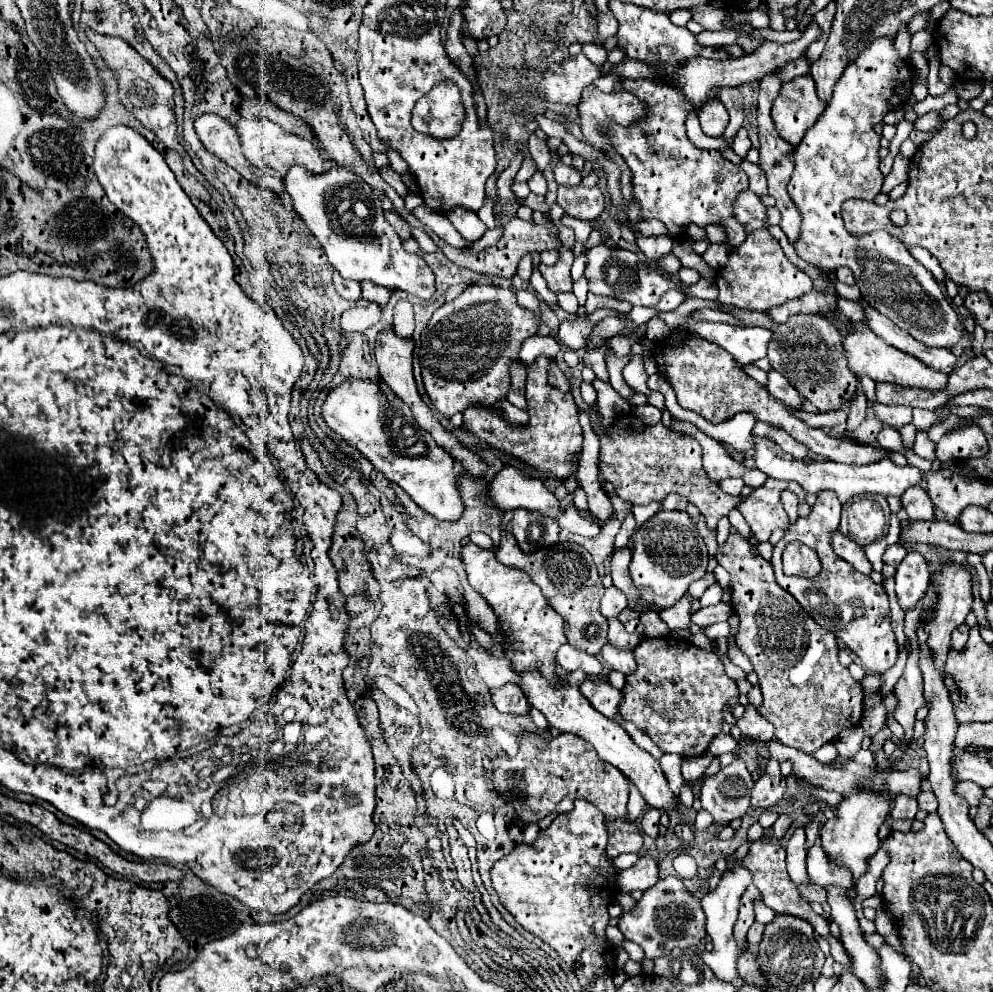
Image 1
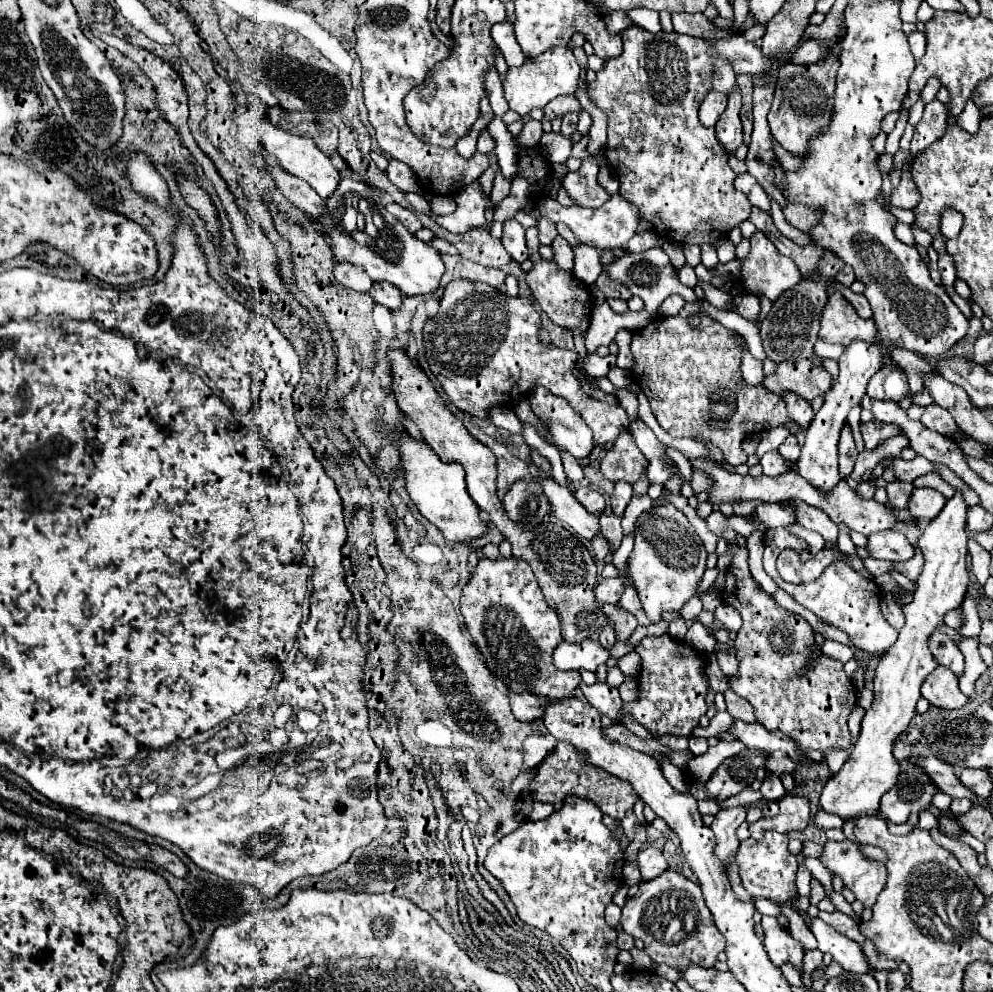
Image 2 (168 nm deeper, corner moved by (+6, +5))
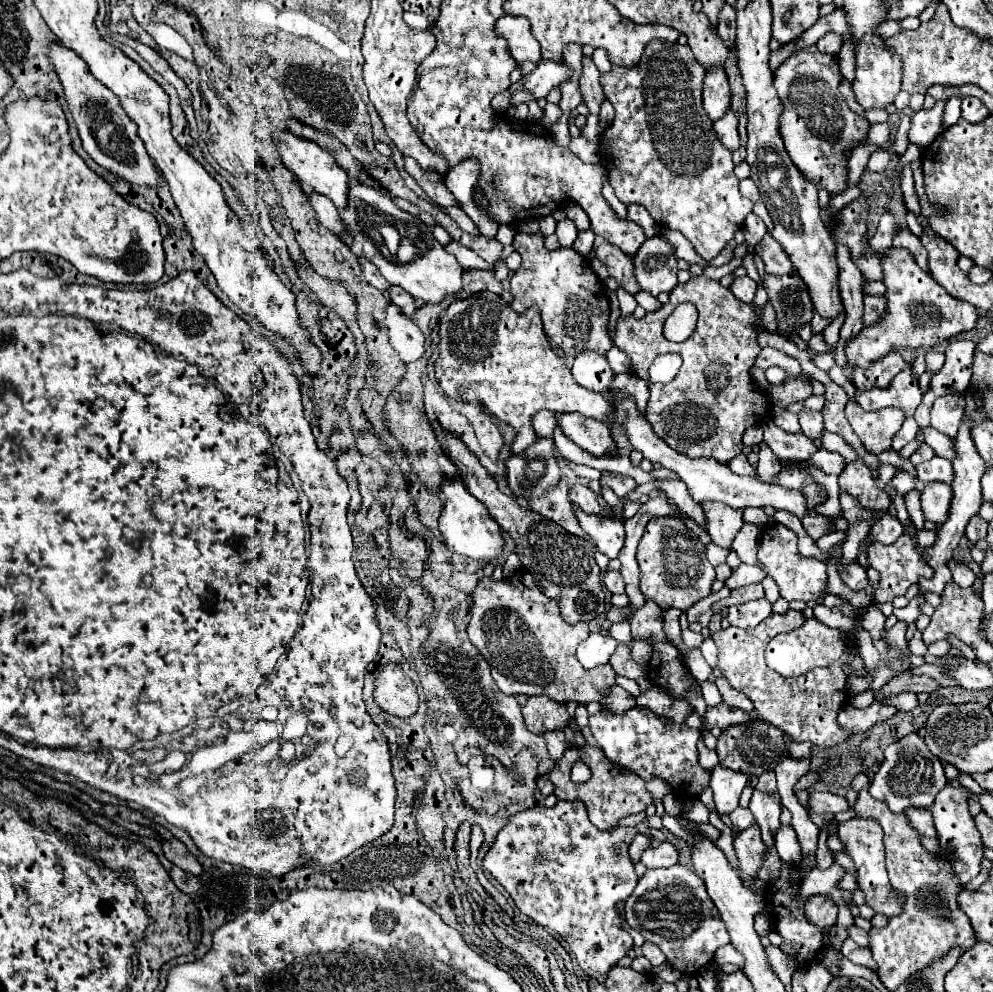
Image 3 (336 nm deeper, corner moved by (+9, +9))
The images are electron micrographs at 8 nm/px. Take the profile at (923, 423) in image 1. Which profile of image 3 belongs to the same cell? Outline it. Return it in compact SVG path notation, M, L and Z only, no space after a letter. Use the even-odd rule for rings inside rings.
M945 394L935 400L931 410L931 426L935 430L955 438L961 418L963 418L963 394Z

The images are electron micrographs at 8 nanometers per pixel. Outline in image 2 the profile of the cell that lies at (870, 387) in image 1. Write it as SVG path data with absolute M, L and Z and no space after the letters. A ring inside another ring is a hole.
M818 338L816 344L814 345L815 354L822 359L835 359L839 360L841 354L844 351L844 346L837 344L827 344Z

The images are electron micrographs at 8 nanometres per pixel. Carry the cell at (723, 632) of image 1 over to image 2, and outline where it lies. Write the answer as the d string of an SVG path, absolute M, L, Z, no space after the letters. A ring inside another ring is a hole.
M728 604L718 606L718 608L714 610L714 618L716 618L716 622L720 622L720 624L722 624L726 630L730 630L730 632L736 632L736 630L742 626L740 614L738 614L732 606L728 606Z

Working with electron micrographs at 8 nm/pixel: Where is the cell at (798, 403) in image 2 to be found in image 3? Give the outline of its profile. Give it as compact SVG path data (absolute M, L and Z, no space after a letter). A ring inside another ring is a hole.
M801 412L799 414L799 424L803 428L803 434L811 440L821 440L825 426L823 426L823 416L821 412Z

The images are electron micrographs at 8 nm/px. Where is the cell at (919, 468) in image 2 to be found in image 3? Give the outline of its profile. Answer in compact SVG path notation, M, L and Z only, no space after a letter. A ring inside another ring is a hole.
M935 456L927 462L921 462L917 466L917 476L923 482L947 482L947 484L951 484L951 480L953 480L951 460Z

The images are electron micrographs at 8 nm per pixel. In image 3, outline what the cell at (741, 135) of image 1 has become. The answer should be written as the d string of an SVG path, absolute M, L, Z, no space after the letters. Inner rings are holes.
M729 110L721 120L717 120L715 124L715 132L721 140L721 144L725 148L729 148L731 152L735 152L739 148L739 134L737 134L737 116Z

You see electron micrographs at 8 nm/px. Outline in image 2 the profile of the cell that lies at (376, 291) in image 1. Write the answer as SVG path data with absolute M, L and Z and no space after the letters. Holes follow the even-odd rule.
M374 282L372 288L370 288L370 296L376 304L382 304L386 306L388 310L398 310L400 308L400 292L398 288L394 288L392 284L386 284L386 282Z

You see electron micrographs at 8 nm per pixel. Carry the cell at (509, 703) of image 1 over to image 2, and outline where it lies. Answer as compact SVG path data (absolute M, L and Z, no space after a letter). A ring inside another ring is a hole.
M508 690L508 700L512 714L522 720L522 722L532 722L534 718L542 718L542 708L546 700L542 696L534 696L530 692L510 692Z

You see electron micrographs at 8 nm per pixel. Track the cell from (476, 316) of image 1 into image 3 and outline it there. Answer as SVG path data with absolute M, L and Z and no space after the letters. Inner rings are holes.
M479 292L465 300L455 300L445 316L439 320L439 358L435 362L435 376L443 392L459 402L479 400L487 408L487 412L495 414L501 422L511 424L517 430L517 438L513 444L513 452L525 452L529 444L537 440L537 434L531 426L531 418L539 410L551 410L555 414L563 412L579 412L583 416L601 420L605 424L611 422L611 406L601 396L587 388L581 388L567 368L565 360L559 358L549 344L547 334L543 332L543 322L537 308L529 308L525 314L517 314L509 304L505 304L497 294Z

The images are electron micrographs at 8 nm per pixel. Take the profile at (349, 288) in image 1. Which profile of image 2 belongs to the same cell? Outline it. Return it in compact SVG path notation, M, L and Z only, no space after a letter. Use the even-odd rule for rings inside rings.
M336 264L334 278L342 286L346 286L350 290L358 290L358 292L368 292L372 286L372 280L366 276L366 272L362 272L362 268L350 266L350 264Z

